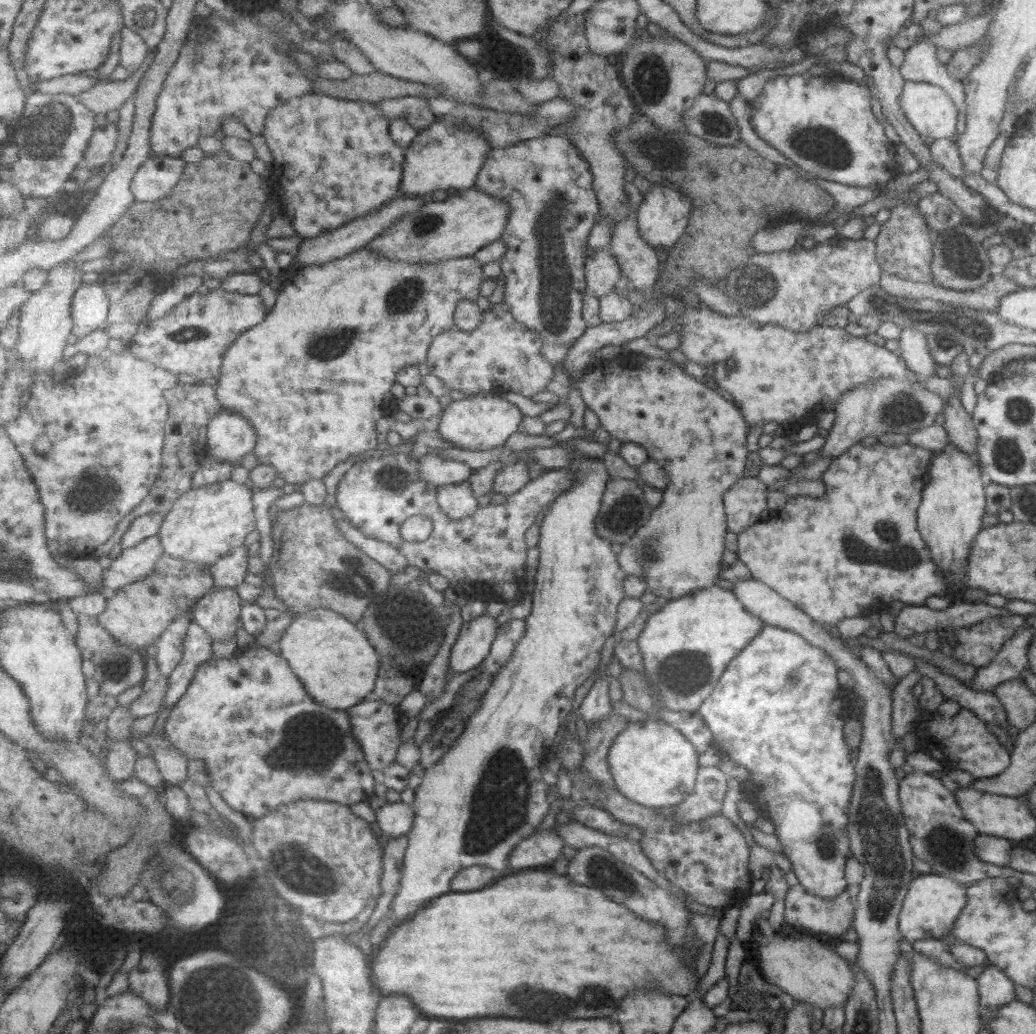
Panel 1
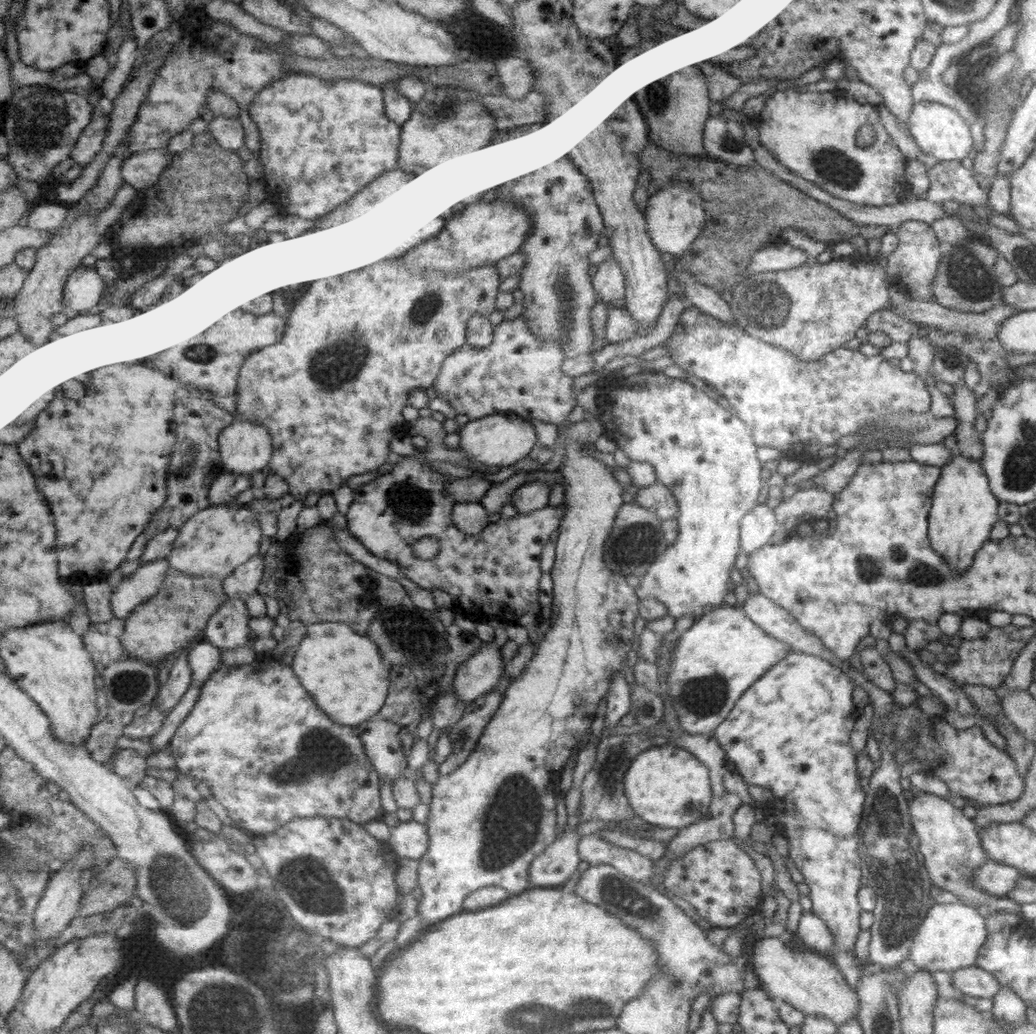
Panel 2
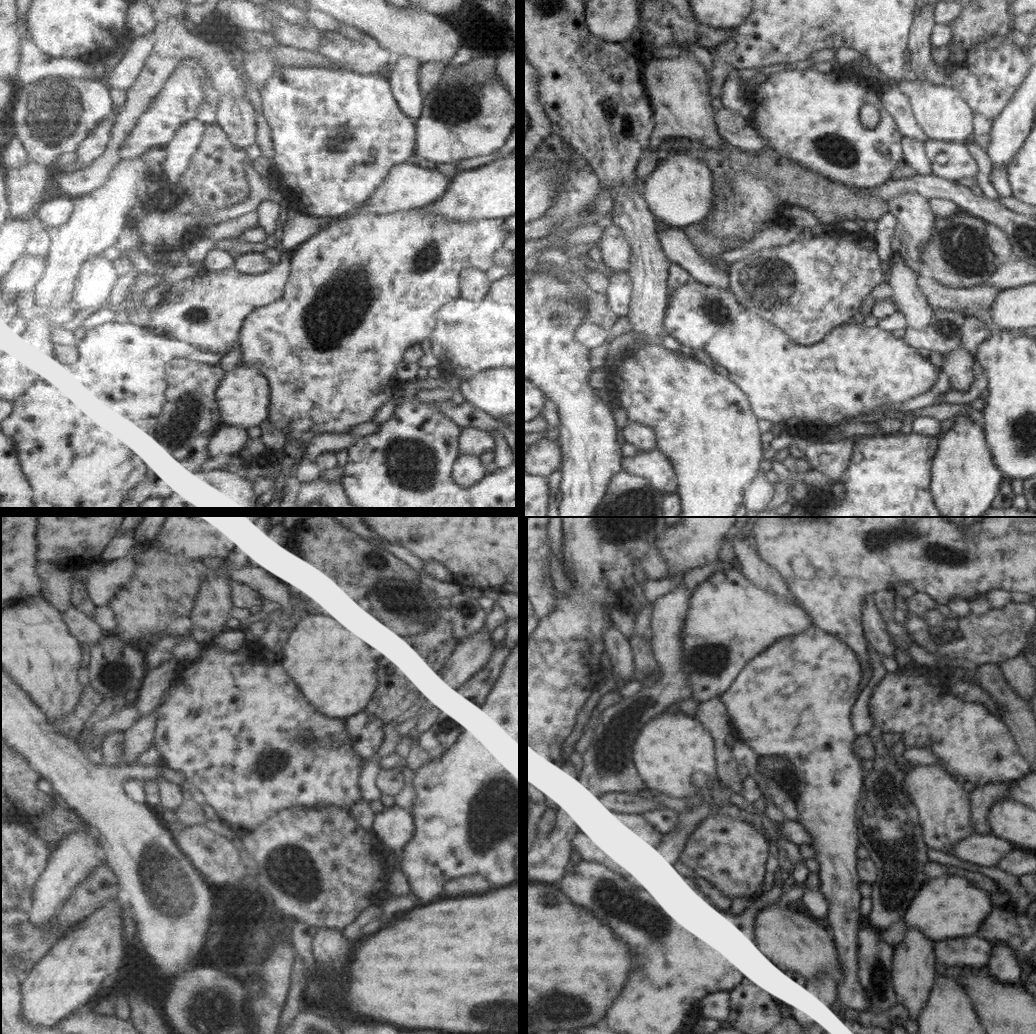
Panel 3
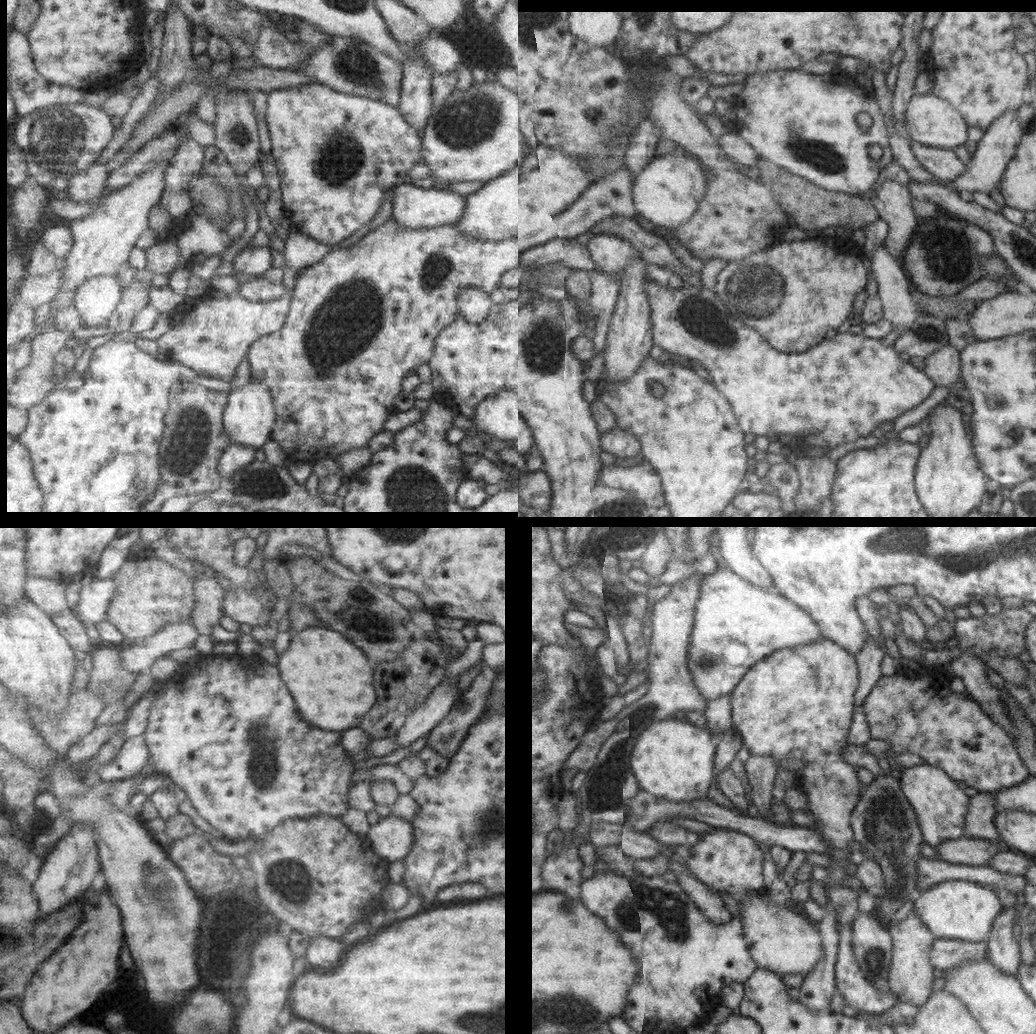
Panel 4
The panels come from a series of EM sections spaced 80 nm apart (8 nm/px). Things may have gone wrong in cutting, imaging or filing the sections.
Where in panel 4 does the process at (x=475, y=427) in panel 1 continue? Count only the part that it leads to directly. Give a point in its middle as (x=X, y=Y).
(x=508, y=416)

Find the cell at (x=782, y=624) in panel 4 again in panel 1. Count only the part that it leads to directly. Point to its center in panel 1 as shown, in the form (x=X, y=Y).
(x=686, y=645)

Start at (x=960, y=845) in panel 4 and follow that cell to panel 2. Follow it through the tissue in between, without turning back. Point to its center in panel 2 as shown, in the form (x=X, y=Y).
(x=999, y=880)

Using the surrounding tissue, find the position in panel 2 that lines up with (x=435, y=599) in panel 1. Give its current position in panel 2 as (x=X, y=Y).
(x=444, y=616)

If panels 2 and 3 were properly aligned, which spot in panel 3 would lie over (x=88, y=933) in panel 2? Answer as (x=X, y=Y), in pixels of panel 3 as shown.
(x=80, y=935)

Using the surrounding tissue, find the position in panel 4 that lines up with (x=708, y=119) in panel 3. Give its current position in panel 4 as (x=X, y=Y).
(x=696, y=125)

